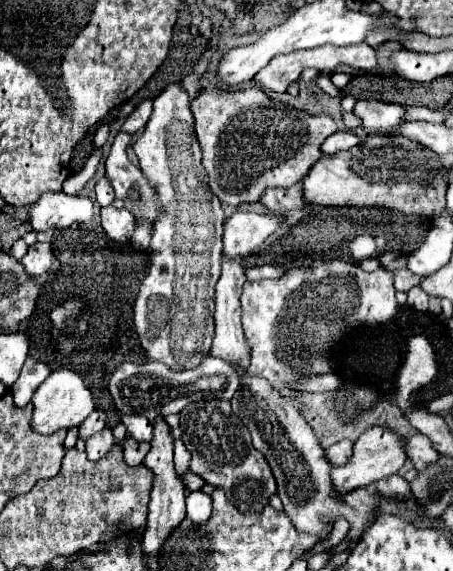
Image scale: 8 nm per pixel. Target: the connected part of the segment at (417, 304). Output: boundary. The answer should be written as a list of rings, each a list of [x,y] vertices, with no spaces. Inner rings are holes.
[[[414,286],[408,293],[407,304],[419,311],[427,311],[429,307],[429,296],[418,286]]]

